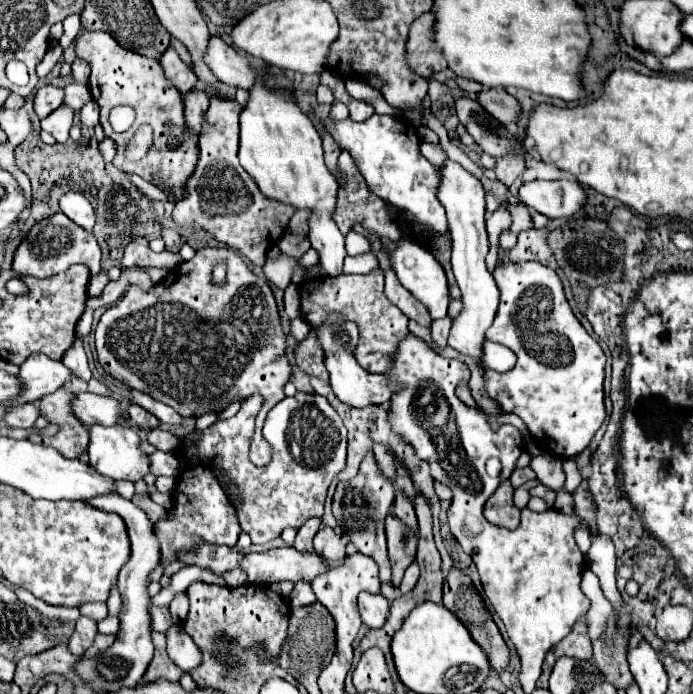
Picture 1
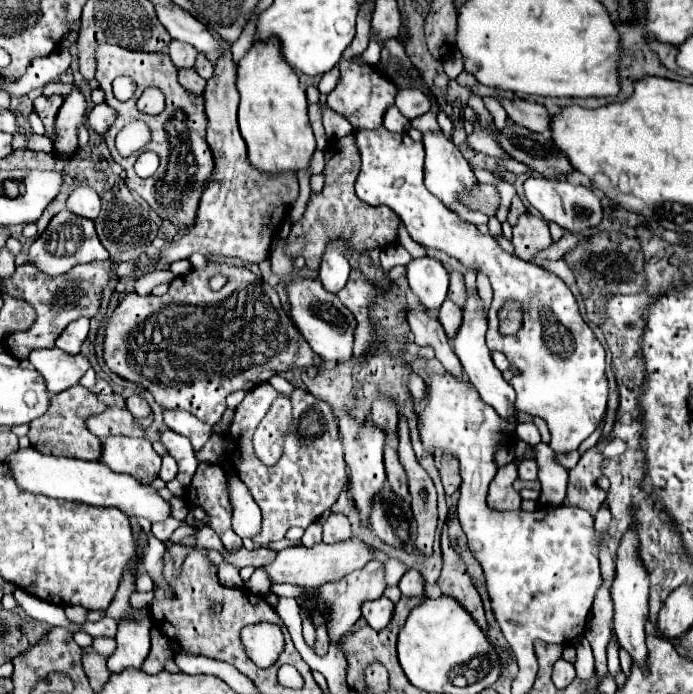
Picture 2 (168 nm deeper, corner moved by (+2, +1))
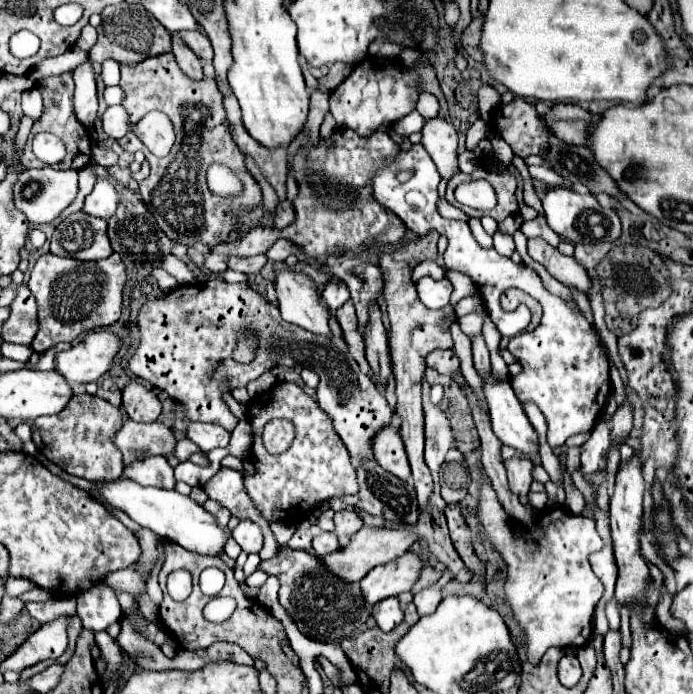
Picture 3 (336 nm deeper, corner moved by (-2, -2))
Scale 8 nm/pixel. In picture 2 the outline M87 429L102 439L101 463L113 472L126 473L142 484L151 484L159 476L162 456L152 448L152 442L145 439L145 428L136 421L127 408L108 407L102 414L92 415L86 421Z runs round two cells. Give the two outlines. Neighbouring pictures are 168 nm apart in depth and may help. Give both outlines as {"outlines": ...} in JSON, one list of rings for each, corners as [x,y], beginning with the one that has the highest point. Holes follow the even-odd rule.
{"outlines":[[[[108,407],[102,414],[90,416],[86,421],[86,427],[100,439],[109,436],[145,438],[146,430],[124,407]]],[[[109,436],[102,439],[101,463],[113,472],[126,473],[142,484],[151,484],[159,476],[162,456],[145,438]]]]}

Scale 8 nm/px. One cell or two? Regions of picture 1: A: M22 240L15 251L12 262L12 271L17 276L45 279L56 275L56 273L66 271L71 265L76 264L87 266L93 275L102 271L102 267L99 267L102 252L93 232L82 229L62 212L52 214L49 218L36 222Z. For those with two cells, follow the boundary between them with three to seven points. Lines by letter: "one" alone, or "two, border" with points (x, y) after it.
A: one

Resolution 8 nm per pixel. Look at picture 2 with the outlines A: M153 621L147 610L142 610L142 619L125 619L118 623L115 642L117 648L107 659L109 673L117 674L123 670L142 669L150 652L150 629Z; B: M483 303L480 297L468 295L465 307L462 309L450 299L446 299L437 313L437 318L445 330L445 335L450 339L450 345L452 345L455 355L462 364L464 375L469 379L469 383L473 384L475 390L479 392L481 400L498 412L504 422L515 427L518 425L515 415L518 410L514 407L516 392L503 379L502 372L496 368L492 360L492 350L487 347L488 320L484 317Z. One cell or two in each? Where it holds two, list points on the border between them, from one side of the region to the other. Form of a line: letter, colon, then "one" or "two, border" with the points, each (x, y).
A: one
B: two, border (462, 309), (460, 325), (450, 339)

